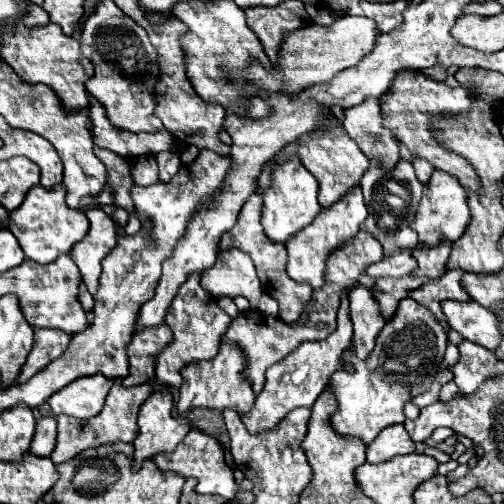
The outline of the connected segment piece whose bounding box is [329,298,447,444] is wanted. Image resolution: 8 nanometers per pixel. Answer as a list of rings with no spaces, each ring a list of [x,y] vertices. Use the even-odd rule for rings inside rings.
[[[405,298],[379,332],[371,356],[359,360],[353,346],[345,350],[343,368],[331,376],[329,384],[329,392],[337,400],[337,408],[329,416],[331,428],[343,438],[359,438],[365,444],[371,444],[383,428],[405,420],[403,406],[431,386],[431,380],[435,380],[441,368],[445,350],[447,330],[431,312],[427,312],[427,308]],[[347,368],[353,368],[353,372],[347,372]]]

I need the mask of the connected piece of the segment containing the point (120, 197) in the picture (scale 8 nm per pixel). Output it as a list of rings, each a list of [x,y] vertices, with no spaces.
[[[95,146],[95,154],[103,160],[107,166],[107,182],[113,186],[113,196],[115,196],[115,206],[119,204],[125,210],[133,210],[133,200],[131,200],[131,188],[133,188],[133,178],[131,178],[131,164],[127,158],[107,152],[103,148]]]

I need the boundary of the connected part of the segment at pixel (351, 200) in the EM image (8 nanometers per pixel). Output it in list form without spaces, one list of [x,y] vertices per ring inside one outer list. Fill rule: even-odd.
[[[361,188],[351,190],[345,194],[339,202],[335,202],[331,208],[325,208],[319,212],[319,216],[301,232],[297,232],[285,246],[289,252],[289,262],[287,262],[287,274],[299,282],[299,284],[309,284],[313,290],[319,290],[325,284],[325,272],[327,272],[327,260],[335,248],[339,248],[345,242],[351,242],[367,218],[367,210],[363,204],[363,194]]]

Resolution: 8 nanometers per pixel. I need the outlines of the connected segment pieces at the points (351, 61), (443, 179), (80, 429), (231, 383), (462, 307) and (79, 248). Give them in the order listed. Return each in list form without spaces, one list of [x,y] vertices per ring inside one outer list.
[[[341,16],[331,26],[311,24],[297,32],[285,34],[285,42],[281,46],[279,56],[281,72],[275,70],[273,74],[267,74],[259,64],[251,64],[251,72],[247,72],[247,76],[251,82],[259,84],[269,92],[297,94],[309,86],[331,80],[337,72],[349,66],[355,66],[363,56],[367,56],[375,48],[377,36],[377,24],[367,16]]]
[[[435,170],[435,172],[431,174],[429,182],[425,184],[423,200],[419,202],[419,210],[417,210],[415,222],[411,224],[411,228],[413,228],[413,230],[417,230],[417,234],[419,234],[419,244],[417,244],[415,248],[419,248],[419,246],[437,246],[439,236],[441,236],[441,234],[443,234],[443,236],[447,236],[447,240],[455,242],[455,240],[465,232],[465,228],[467,228],[469,220],[471,220],[471,212],[469,212],[469,206],[467,206],[467,192],[465,192],[465,190],[463,190],[463,186],[459,184],[459,180],[457,180],[455,176],[451,176],[449,172]]]
[[[115,380],[113,388],[109,390],[109,394],[105,398],[103,410],[95,418],[89,418],[89,420],[77,420],[71,416],[55,418],[57,420],[57,446],[55,446],[53,454],[49,456],[53,460],[53,464],[67,462],[87,448],[95,448],[95,446],[103,446],[103,444],[111,444],[111,442],[133,442],[137,436],[137,412],[149,394],[151,394],[149,384],[125,388],[119,380]]]
[[[221,344],[215,360],[195,362],[195,364],[189,364],[187,368],[183,368],[183,380],[185,382],[179,388],[179,392],[181,392],[179,402],[177,402],[179,414],[185,414],[193,408],[217,408],[217,410],[233,408],[241,416],[251,412],[253,402],[255,402],[255,394],[253,394],[249,382],[241,376],[243,366],[245,366],[245,358],[239,352],[239,348],[233,344]]]
[[[445,300],[441,304],[443,314],[447,316],[447,324],[451,330],[459,332],[465,340],[475,342],[487,350],[497,350],[503,334],[499,324],[495,322],[495,314],[485,310],[475,302],[455,302]]]
[[[91,210],[87,212],[87,218],[91,222],[89,232],[79,244],[73,246],[71,258],[81,270],[87,290],[95,294],[99,290],[101,262],[111,252],[111,248],[115,248],[117,234],[115,234],[113,220],[103,210]]]

